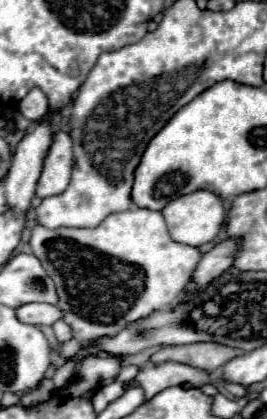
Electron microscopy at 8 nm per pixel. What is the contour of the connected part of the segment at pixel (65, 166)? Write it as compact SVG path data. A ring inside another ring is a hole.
M57 130L53 132L53 142L43 160L43 172L37 182L37 196L47 198L65 192L71 180L71 168L73 168L71 138L67 132Z

